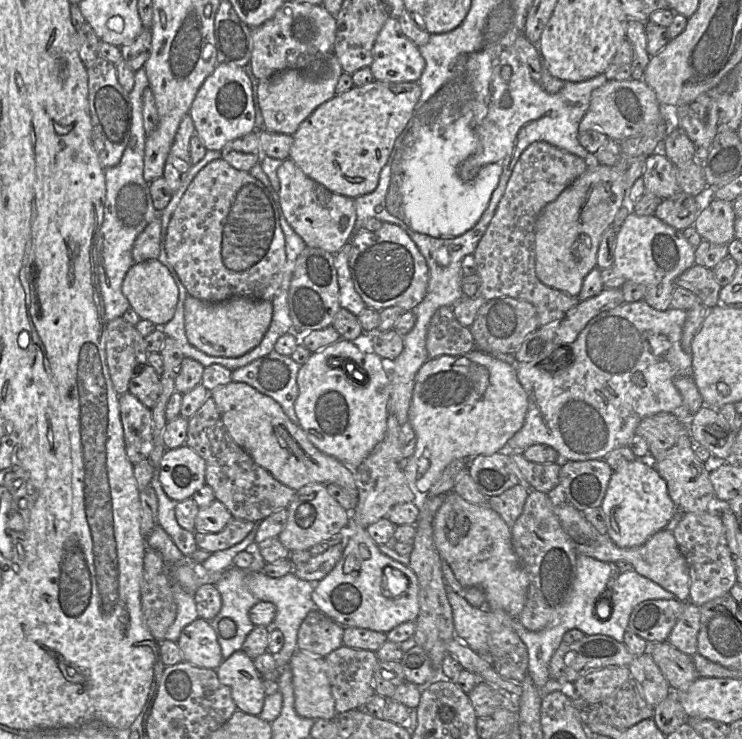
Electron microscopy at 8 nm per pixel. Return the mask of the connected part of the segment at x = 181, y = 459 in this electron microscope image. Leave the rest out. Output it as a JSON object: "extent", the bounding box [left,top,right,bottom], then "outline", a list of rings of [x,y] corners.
{"extent":[159,444,206,502],"outline":[[[185,444],[166,450],[160,463],[159,479],[167,496],[175,502],[181,502],[192,498],[196,491],[206,485],[205,473],[205,460]]]}

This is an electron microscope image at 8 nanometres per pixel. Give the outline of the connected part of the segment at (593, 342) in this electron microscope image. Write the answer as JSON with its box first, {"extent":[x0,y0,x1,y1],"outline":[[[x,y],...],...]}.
{"extent":[500,300,693,461],"outline":[[[643,300],[624,302],[591,319],[579,333],[576,340],[569,345],[568,352],[562,351],[559,353],[555,351],[548,359],[540,362],[516,363],[518,381],[528,397],[528,410],[523,427],[508,441],[506,448],[500,452],[509,455],[512,453],[522,454],[532,445],[543,444],[552,447],[560,456],[568,461],[602,460],[614,449],[628,445],[643,418],[660,412],[678,413],[681,416],[680,411],[682,410],[683,400],[679,391],[674,386],[673,380],[677,376],[693,378],[692,356],[686,353],[681,346],[682,330],[686,314],[686,311],[674,308],[669,308],[665,311],[655,310]]]}

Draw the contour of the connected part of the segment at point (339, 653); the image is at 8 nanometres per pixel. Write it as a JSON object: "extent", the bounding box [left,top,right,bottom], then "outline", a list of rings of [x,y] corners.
{"extent":[325,645,378,713],"outline":[[[341,645],[325,656],[326,672],[335,701],[336,713],[363,709],[370,697],[375,694],[374,673],[378,661],[374,651],[350,648],[345,645]]]}

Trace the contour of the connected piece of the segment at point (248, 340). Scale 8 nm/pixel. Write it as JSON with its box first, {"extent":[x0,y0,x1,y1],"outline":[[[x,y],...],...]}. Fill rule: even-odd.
{"extent":[184,295,273,357],"outline":[[[190,295],[184,303],[185,332],[199,351],[219,357],[239,357],[256,347],[265,335],[273,315],[272,301],[234,296],[226,301],[204,302]]]}

